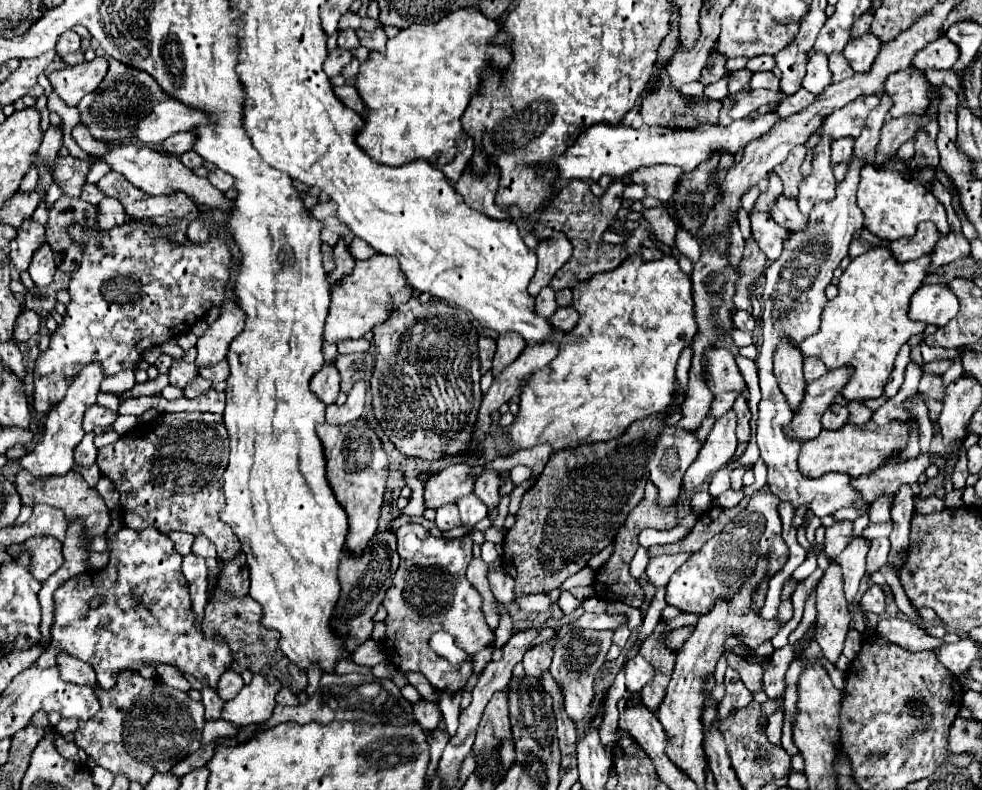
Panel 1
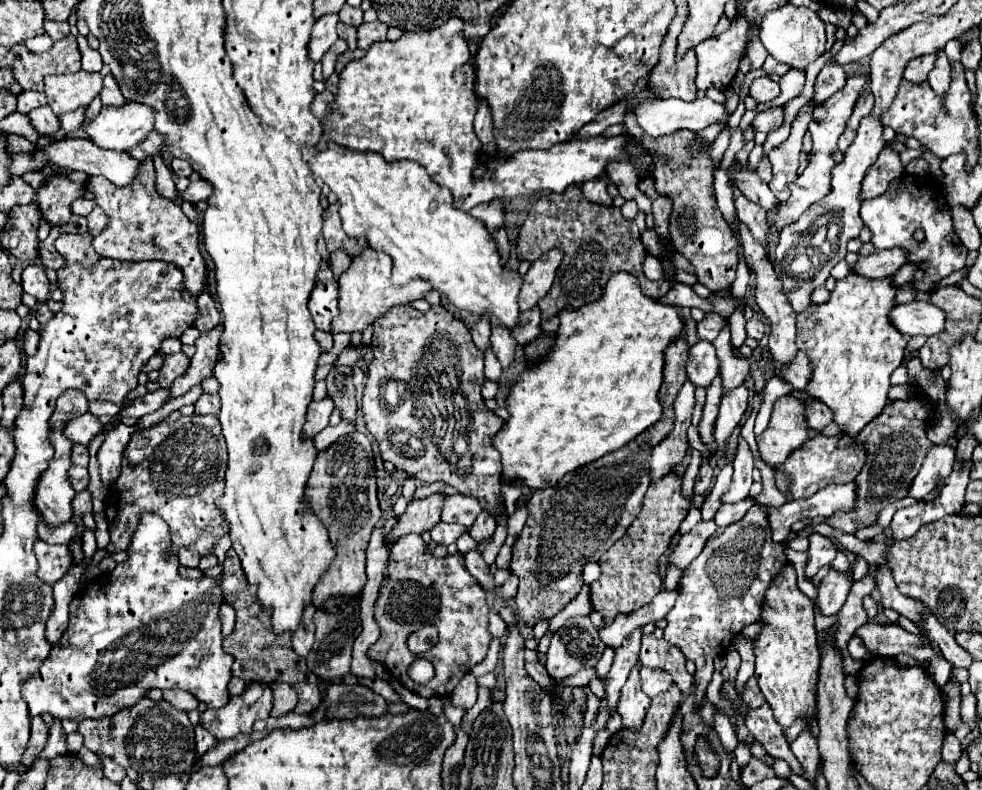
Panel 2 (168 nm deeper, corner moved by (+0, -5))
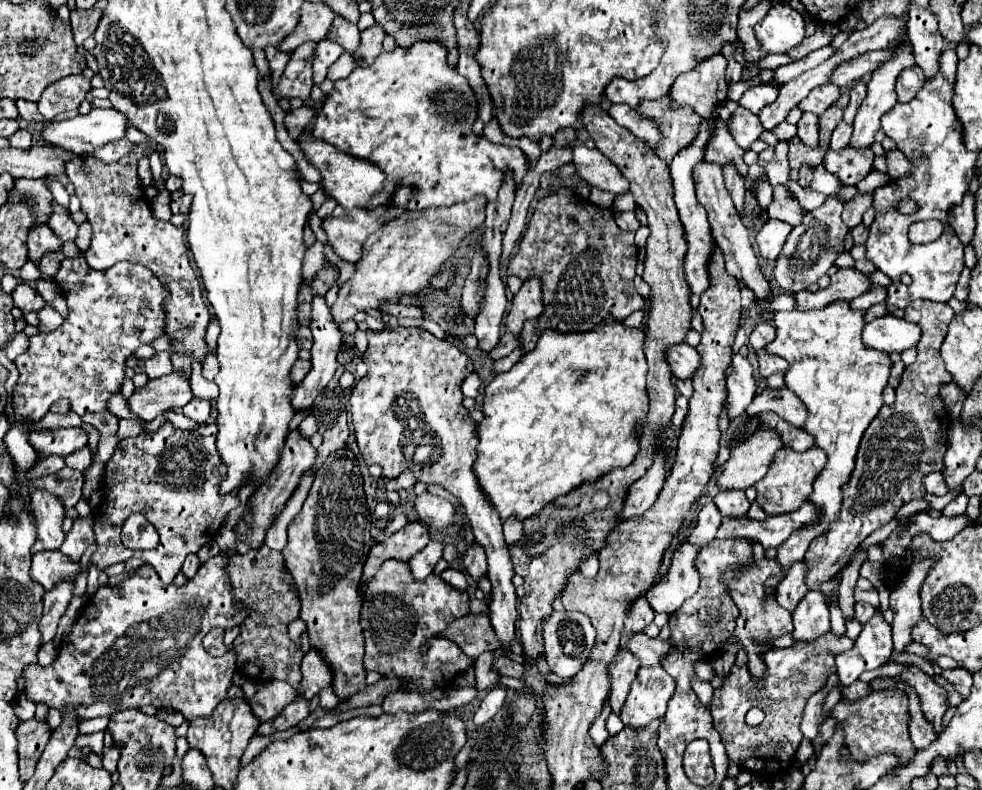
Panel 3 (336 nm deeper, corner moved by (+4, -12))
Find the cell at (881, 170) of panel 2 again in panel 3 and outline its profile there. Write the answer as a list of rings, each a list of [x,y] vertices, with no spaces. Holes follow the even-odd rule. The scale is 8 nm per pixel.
[[[867,192],[867,194],[855,194],[853,200],[849,200],[845,204],[845,210],[841,214],[843,222],[849,226],[849,228],[855,228],[857,224],[861,224],[861,216],[867,208],[871,208],[871,202],[873,202],[873,192]]]

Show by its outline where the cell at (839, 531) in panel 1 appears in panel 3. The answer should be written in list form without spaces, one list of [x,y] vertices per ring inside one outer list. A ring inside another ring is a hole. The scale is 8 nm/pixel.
[[[805,560],[793,564],[787,574],[781,578],[781,582],[777,584],[777,602],[793,612],[797,602],[801,602],[801,598],[809,592],[809,588],[805,586]]]

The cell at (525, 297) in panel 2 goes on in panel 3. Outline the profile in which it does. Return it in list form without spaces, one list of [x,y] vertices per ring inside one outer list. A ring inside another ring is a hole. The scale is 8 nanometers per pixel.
[[[529,278],[523,282],[521,290],[511,300],[511,312],[507,316],[507,330],[513,334],[519,334],[521,326],[529,318],[537,318],[543,312],[541,302],[541,278]]]

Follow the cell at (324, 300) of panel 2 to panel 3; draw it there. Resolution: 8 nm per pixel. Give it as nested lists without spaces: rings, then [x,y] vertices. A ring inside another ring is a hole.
[[[315,294],[313,304],[311,304],[311,324],[309,324],[311,332],[313,332],[313,348],[311,348],[311,372],[303,378],[303,382],[299,382],[299,386],[293,392],[293,406],[297,410],[309,408],[313,404],[313,400],[317,398],[317,394],[329,384],[329,380],[333,378],[335,370],[337,370],[337,352],[341,348],[341,332],[337,326],[333,326],[333,318],[329,314],[329,306],[325,304],[325,298]]]

